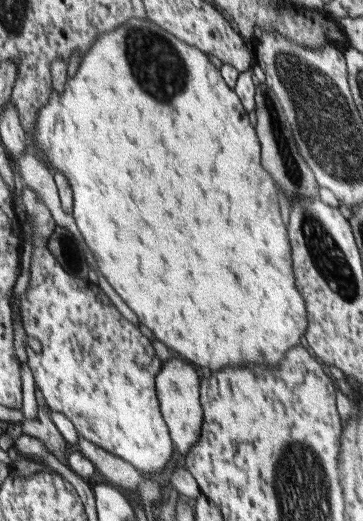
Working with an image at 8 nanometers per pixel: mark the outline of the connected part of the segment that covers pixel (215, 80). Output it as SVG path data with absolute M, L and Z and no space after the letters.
M127 19L125 23L121 23L119 27L115 29L109 29L109 31L103 31L101 35L97 35L97 39L91 43L91 47L81 53L81 61L79 61L79 67L75 69L75 75L73 77L67 77L65 79L65 85L63 85L63 91L57 93L55 89L51 89L49 93L49 99L47 103L43 103L37 111L37 119L33 123L33 127L27 133L27 153L29 155L35 155L41 163L45 163L51 171L57 171L57 173L63 173L63 177L67 179L69 187L71 187L71 197L73 197L73 207L71 207L71 217L73 217L73 223L77 227L77 233L83 237L83 245L87 247L87 253L93 255L95 259L95 265L97 265L97 273L109 283L109 287L121 297L121 301L137 315L139 323L143 323L147 329L153 331L155 339L163 343L163 347L167 349L173 349L175 353L183 355L185 359L197 363L197 367L209 367L213 371L217 371L219 367L223 365L239 365L239 363L269 363L269 365L277 365L283 355L287 353L287 349L299 345L299 335L305 333L305 327L307 327L307 315L305 315L305 303L299 295L299 291L293 287L293 269L291 269L291 255L289 255L289 245L287 245L287 231L281 223L281 217L279 217L279 205L277 205L277 195L275 195L275 187L273 187L273 181L269 177L269 173L265 173L259 165L259 143L257 143L257 133L255 133L255 127L249 125L247 121L247 111L243 109L237 93L223 81L221 77L221 71L215 69L209 61L207 61L207 53L199 51L195 45L189 45L181 39L177 39L175 35L171 35L169 31L161 29L159 25L147 21L147 19Z

